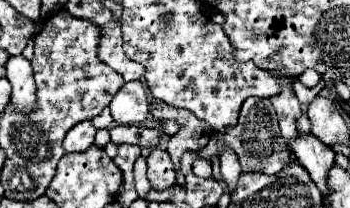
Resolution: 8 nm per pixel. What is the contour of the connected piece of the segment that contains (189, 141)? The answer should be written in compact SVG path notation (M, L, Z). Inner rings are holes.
M153 99L151 101L151 115L157 119L157 121L175 121L179 125L179 131L175 135L169 137L169 143L167 143L167 153L171 155L171 161L173 161L173 167L175 167L175 173L177 173L177 185L185 185L185 177L183 173L177 169L177 161L179 161L179 155L185 151L185 149L191 149L191 151L197 151L201 147L207 145L209 137L213 135L213 129L207 125L207 121L201 121L199 117L195 117L191 111L187 109L177 109L177 107L171 107L163 101L157 101Z

